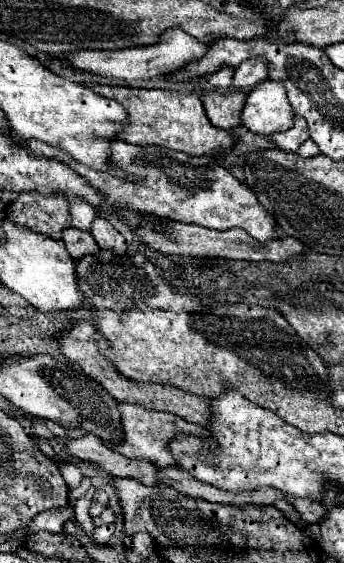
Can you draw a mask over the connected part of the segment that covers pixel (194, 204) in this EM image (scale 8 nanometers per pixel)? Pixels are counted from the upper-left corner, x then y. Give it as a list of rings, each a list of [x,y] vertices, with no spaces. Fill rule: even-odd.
[[[27,140],[27,146],[37,154],[45,158],[57,158],[65,164],[69,164],[77,174],[81,174],[93,188],[97,188],[105,196],[105,206],[103,212],[111,210],[111,204],[121,204],[131,210],[139,210],[145,214],[155,214],[159,218],[169,218],[175,222],[185,222],[185,224],[199,224],[205,228],[215,228],[215,230],[229,230],[229,228],[243,228],[249,232],[255,240],[267,242],[271,238],[279,238],[275,220],[259,200],[255,198],[253,190],[241,184],[229,170],[225,170],[217,160],[207,158],[207,156],[189,156],[183,152],[159,148],[159,146],[133,146],[121,140],[111,142],[111,162],[119,168],[123,168],[127,174],[135,176],[145,176],[145,180],[121,180],[113,178],[107,172],[99,172],[93,168],[87,168],[79,164],[75,158],[71,158],[67,152],[61,148],[51,148],[45,142],[39,140]]]

